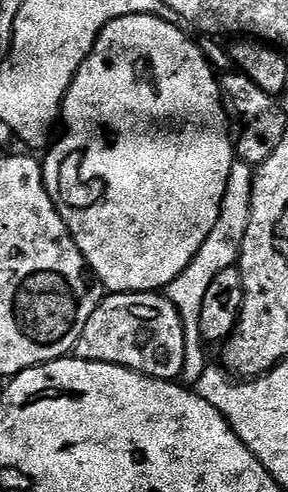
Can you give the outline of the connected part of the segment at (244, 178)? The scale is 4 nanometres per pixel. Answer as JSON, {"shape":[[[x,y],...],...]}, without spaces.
{"shape":[[[241,160],[235,161],[232,172],[228,172],[228,188],[224,192],[224,200],[220,204],[220,216],[216,216],[216,224],[212,228],[208,240],[204,240],[200,252],[196,252],[196,256],[190,261],[188,268],[184,268],[184,272],[180,272],[180,276],[176,276],[176,280],[172,280],[169,286],[165,287],[166,297],[180,312],[180,318],[184,324],[187,363],[202,364],[207,361],[206,349],[208,346],[202,337],[200,311],[204,308],[204,295],[208,292],[211,284],[216,281],[216,276],[220,276],[220,272],[224,272],[228,268],[239,265],[244,249],[244,235],[248,233],[248,220],[252,216],[254,171],[255,167],[248,163]]]}

